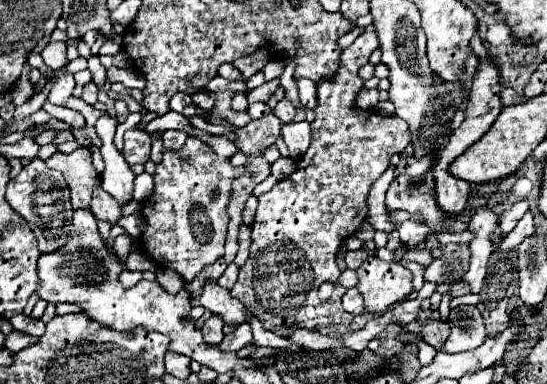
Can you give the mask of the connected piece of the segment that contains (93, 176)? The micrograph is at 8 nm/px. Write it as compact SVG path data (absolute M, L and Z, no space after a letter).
M79 147L77 151L65 155L55 153L45 161L49 169L57 169L63 173L73 199L73 209L89 209L91 195L95 187L99 187L99 173L91 163L91 151L87 147Z

